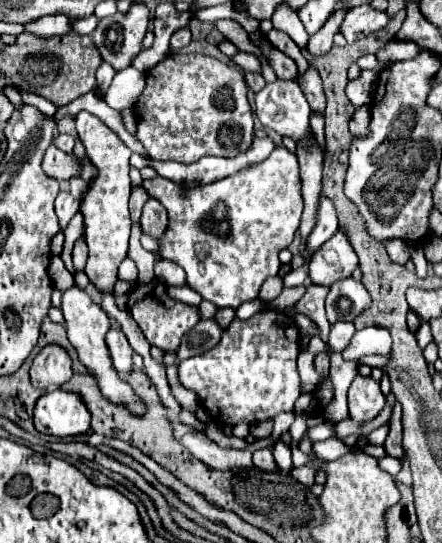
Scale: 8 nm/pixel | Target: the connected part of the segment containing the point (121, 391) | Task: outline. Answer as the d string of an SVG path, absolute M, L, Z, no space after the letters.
M72 286L72 288L68 288L68 290L62 292L62 312L64 312L66 328L68 328L68 340L78 350L80 362L90 370L90 374L96 376L102 394L106 398L110 398L112 402L116 402L116 404L128 406L134 414L144 414L146 408L144 408L142 400L132 392L132 388L124 380L118 378L118 374L112 368L112 360L110 360L106 342L104 342L104 336L110 330L110 318L108 318L108 314L98 304L92 302L92 298L88 296L86 290L82 290L78 286Z

